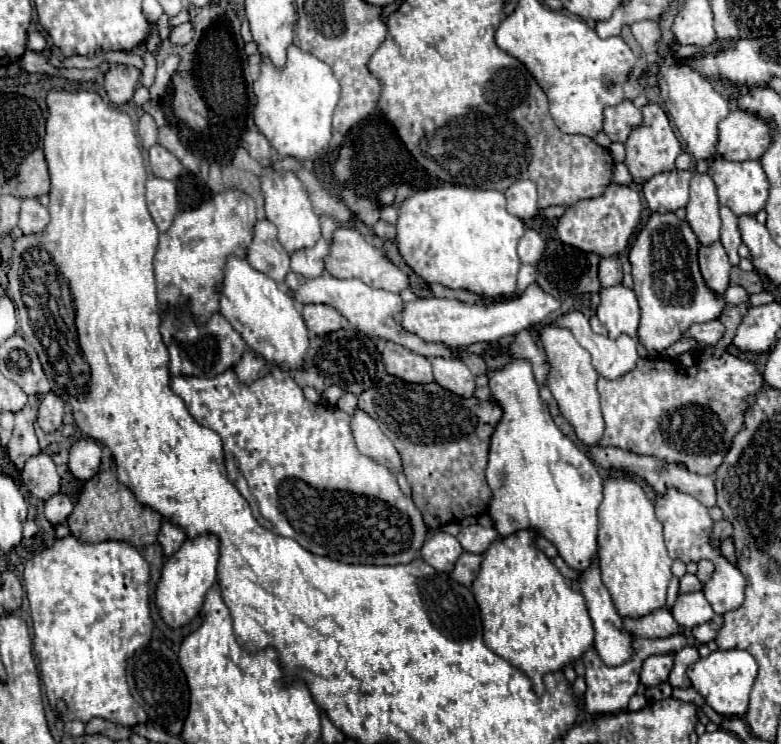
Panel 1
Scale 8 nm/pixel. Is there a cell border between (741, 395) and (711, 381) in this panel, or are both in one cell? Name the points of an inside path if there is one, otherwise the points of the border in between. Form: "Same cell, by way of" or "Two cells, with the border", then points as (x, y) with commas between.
Same cell, by way of (725, 386)

